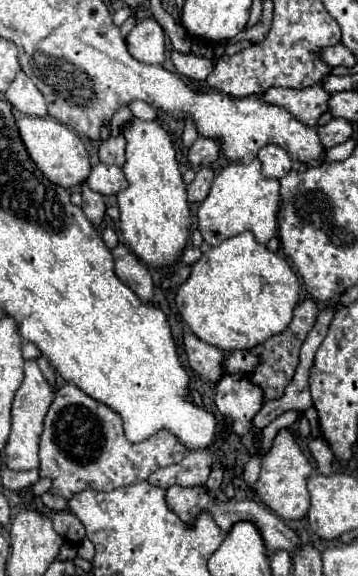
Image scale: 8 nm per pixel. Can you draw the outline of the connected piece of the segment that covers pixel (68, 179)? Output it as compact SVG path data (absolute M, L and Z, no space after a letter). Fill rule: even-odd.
M20 117L18 129L22 135L22 141L32 157L32 161L38 165L38 169L56 185L64 189L72 189L80 183L84 183L90 175L90 157L76 133L72 133L66 125L52 117Z

